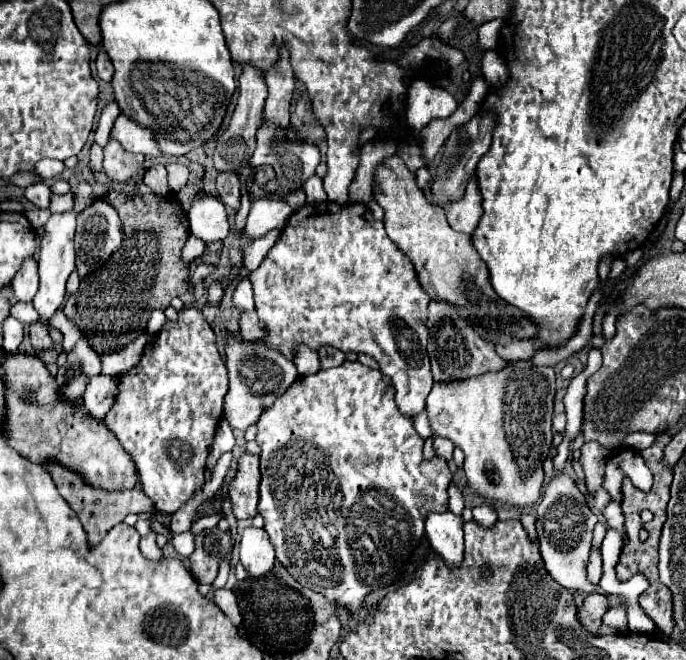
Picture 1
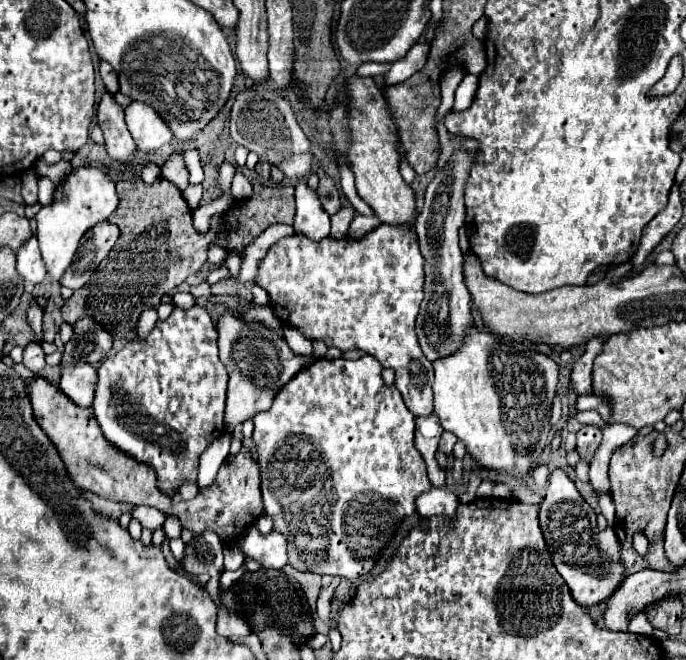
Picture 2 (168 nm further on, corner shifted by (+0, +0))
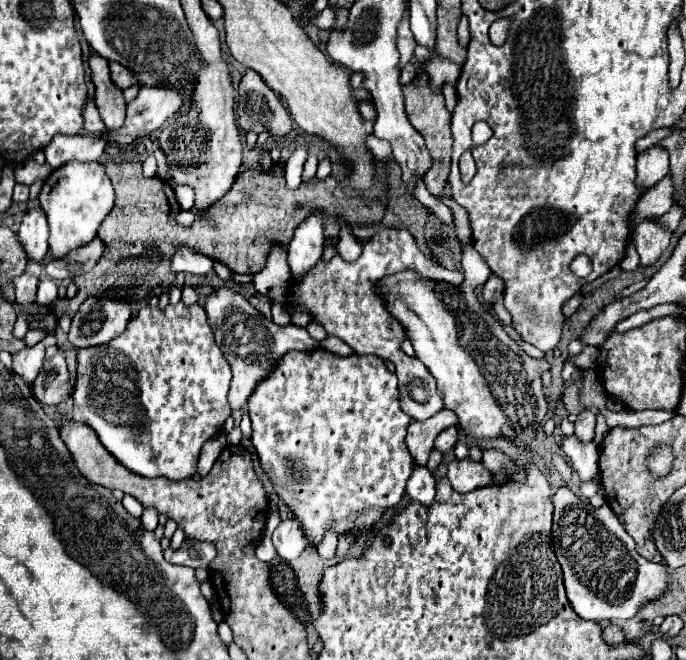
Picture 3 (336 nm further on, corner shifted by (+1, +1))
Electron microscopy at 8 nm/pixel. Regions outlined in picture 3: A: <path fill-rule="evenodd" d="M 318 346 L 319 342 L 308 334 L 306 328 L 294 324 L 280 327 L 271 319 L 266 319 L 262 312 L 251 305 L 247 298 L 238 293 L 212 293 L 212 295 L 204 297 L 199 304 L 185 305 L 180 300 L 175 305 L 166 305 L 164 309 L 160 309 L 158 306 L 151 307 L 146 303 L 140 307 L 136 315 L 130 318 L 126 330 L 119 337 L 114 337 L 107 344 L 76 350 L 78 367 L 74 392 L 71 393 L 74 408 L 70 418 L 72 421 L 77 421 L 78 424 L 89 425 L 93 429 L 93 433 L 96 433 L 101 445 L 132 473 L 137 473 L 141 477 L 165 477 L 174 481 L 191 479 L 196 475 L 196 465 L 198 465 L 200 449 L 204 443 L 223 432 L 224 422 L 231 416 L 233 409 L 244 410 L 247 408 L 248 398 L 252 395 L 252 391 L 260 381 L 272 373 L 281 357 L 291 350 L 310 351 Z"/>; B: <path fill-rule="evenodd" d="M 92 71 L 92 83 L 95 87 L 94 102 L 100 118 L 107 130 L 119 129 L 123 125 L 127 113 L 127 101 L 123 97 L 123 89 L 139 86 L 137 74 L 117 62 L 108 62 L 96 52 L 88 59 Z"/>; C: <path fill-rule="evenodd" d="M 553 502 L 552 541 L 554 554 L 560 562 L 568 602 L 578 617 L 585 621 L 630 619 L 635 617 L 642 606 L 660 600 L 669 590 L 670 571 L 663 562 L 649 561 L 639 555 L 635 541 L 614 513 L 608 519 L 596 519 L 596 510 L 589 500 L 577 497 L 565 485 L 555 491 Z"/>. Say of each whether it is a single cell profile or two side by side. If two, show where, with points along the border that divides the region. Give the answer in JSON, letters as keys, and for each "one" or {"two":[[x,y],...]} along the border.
{"A":{"two":[[202,302],[215,343],[229,364],[231,377],[227,402],[232,409]]},"B":{"two":[[109,62],[108,67],[111,80],[122,90]]},"C":"one"}

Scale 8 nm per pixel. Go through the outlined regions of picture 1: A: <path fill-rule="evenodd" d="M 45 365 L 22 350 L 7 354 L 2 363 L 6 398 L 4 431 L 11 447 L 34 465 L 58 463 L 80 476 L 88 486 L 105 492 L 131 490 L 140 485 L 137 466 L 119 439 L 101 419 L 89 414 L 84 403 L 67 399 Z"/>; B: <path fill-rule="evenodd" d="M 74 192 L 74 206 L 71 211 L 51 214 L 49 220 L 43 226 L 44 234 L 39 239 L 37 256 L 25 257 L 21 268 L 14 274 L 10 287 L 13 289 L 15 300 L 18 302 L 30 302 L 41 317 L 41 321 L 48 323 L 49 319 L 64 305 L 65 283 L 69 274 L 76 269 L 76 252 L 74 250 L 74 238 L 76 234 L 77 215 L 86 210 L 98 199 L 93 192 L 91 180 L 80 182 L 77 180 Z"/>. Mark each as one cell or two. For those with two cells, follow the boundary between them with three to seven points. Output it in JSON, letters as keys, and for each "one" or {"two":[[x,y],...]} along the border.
{"A":"one","B":{"two":[[37,256],[39,283],[37,291],[31,298],[32,300]]}}

